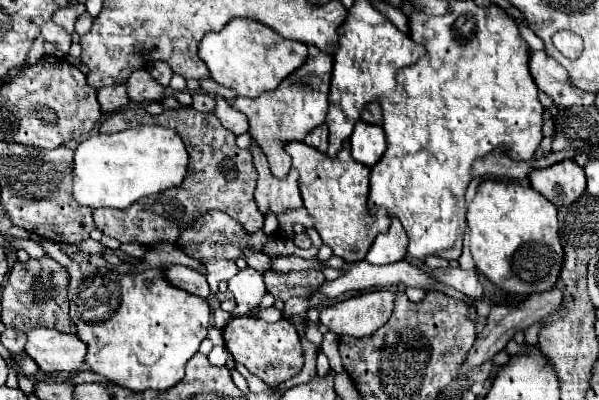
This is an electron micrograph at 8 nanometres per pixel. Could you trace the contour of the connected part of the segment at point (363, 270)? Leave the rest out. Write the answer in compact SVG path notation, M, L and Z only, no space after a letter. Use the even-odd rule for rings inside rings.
M367 261L351 263L343 277L335 281L323 283L319 291L323 291L329 299L337 297L345 291L365 291L365 289L377 289L377 287L389 287L397 283L405 283L407 287L421 287L427 291L431 283L437 283L429 275L425 275L421 269L405 263L395 261L389 265L369 265Z

